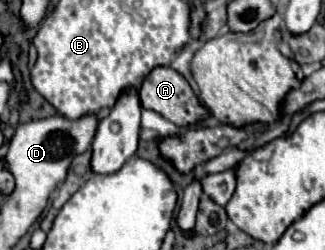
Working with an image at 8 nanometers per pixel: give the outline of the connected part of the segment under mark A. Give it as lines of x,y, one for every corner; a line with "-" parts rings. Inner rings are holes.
155,68
141,84
139,88
139,100
141,106
147,110
153,110
157,114
161,114
163,118
167,118
169,122
177,124
177,126
189,126
189,124
197,124
201,120
207,118
207,108
199,102
199,98
195,96
195,92
191,90
189,82
173,68

